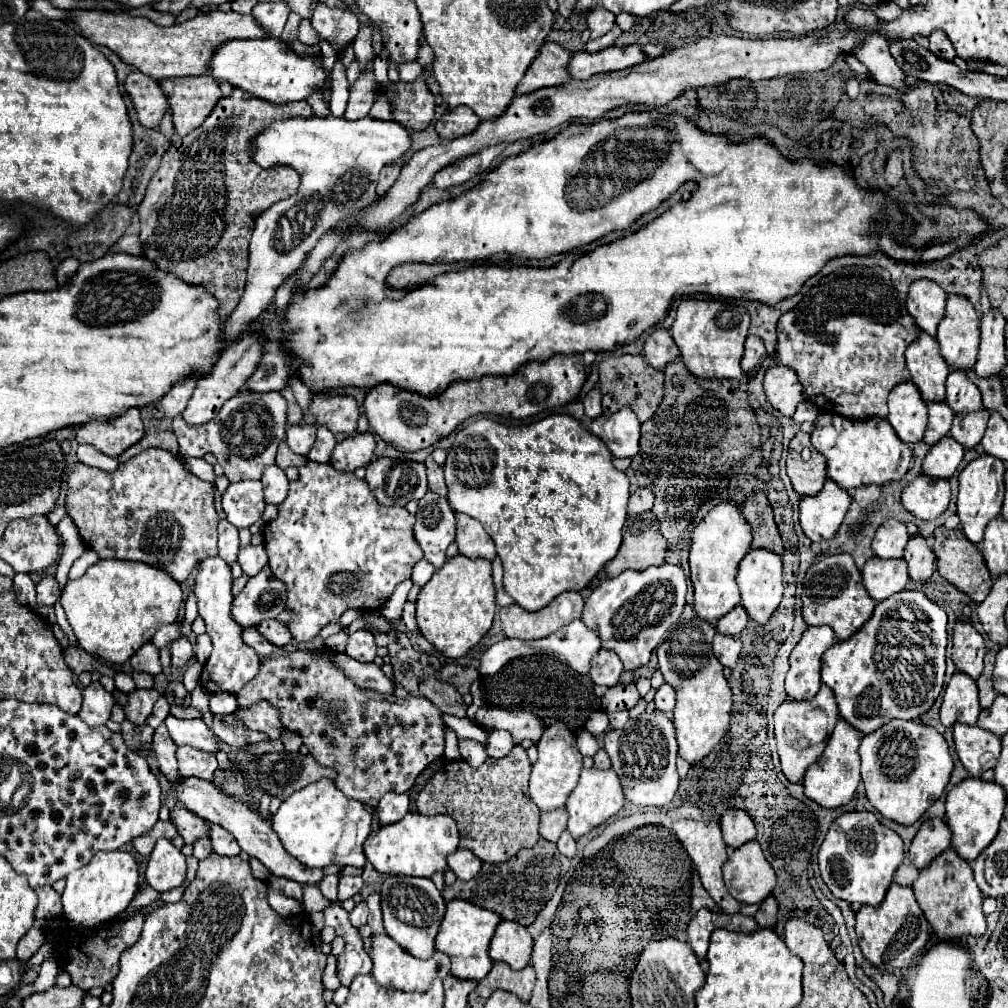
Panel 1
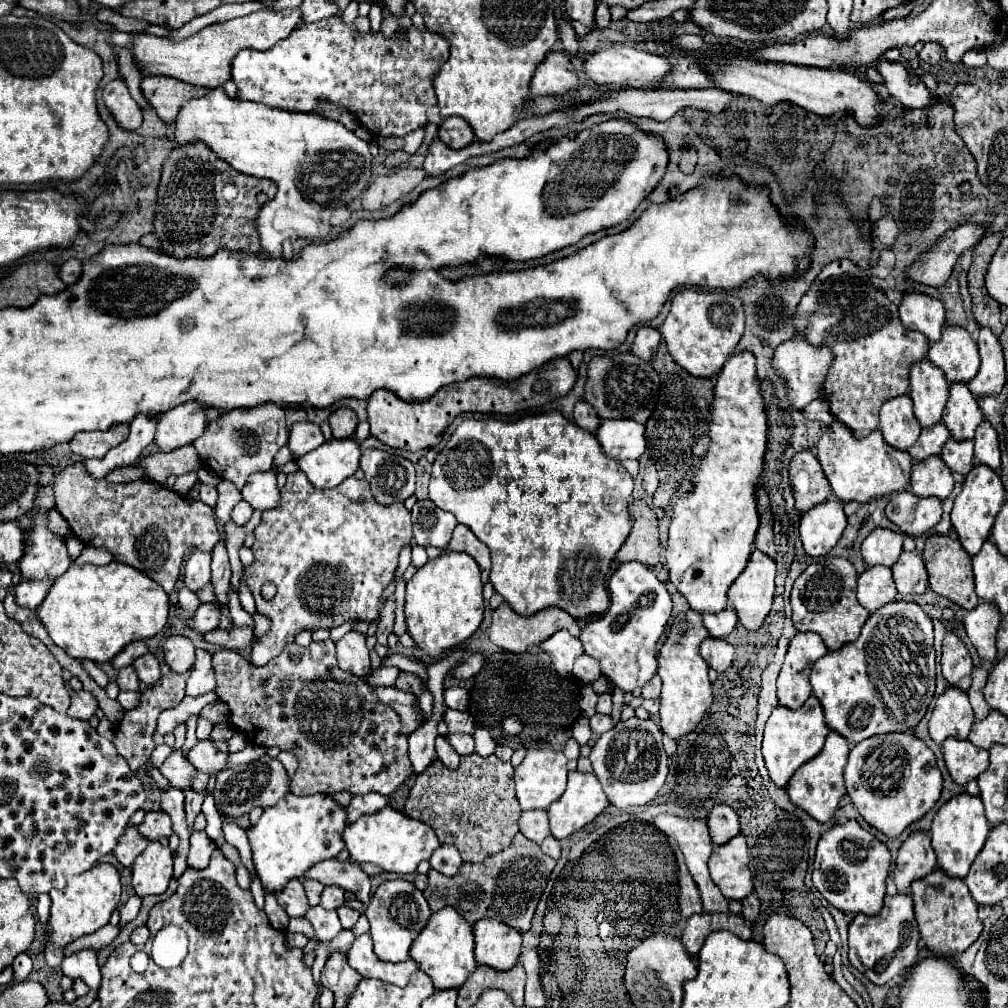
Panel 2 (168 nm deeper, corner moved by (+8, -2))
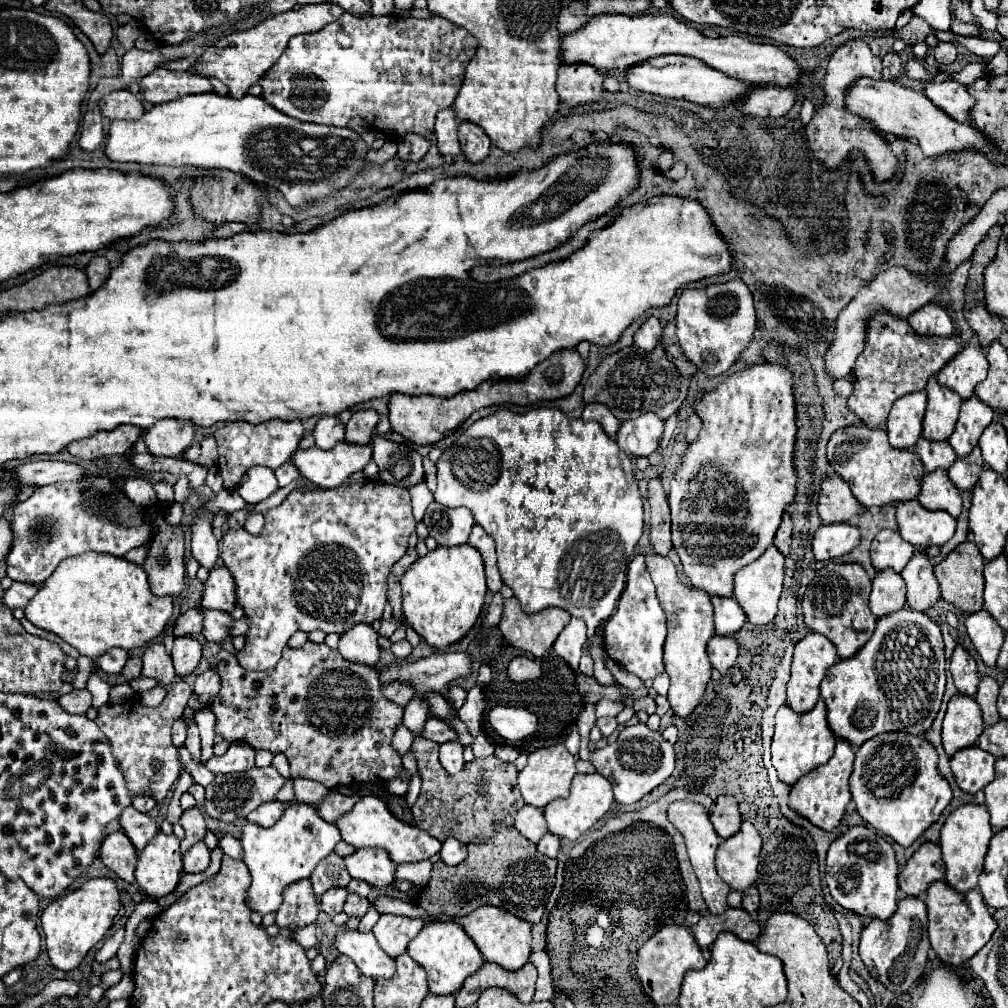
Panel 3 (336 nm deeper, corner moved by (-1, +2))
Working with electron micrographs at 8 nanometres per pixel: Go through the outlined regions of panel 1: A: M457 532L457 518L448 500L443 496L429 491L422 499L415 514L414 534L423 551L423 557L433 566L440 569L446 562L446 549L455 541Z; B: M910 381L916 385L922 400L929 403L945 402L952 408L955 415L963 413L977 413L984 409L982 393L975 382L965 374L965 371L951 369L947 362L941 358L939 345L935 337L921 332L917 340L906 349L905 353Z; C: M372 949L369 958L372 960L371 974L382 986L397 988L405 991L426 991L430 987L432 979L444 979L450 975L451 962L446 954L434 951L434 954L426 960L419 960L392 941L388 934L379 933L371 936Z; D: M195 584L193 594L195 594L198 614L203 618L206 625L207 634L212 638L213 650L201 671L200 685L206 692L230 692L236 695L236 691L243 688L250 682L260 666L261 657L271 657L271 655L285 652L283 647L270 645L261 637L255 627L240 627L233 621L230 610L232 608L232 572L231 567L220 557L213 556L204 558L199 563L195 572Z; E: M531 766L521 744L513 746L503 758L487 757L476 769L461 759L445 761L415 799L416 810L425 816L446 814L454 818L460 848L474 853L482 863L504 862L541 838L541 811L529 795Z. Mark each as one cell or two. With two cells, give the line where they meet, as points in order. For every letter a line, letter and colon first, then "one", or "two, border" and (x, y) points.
A: one
B: two, border (951, 369), (945, 381), (945, 401)
C: one
D: two, border (243, 627), (241, 632), (242, 640), (260, 657)
E: one

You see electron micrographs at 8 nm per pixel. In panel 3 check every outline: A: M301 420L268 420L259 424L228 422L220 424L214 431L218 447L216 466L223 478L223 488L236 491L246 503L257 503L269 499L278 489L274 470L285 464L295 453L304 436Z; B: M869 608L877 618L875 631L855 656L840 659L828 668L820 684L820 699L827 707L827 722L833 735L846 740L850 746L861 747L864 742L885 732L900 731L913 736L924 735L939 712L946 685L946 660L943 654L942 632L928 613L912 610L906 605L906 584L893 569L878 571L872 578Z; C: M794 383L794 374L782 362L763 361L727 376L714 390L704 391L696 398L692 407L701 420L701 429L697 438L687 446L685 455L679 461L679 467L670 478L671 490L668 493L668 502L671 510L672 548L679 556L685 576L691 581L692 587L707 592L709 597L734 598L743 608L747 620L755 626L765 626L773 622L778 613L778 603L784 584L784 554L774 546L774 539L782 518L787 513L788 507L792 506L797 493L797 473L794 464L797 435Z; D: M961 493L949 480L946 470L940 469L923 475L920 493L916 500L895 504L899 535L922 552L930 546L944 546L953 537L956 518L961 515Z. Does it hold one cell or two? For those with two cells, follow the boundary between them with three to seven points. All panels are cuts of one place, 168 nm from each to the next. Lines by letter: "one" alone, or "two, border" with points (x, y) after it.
A: two, border (273, 470), (261, 464), (252, 465), (240, 478), (235, 488), (236, 490)
B: two, border (906, 606), (883, 615), (878, 619)
C: two, border (773, 545), (756, 560), (745, 565), (733, 577), (732, 597)
D: two, border (916, 498), (926, 509), (942, 509), (955, 519)

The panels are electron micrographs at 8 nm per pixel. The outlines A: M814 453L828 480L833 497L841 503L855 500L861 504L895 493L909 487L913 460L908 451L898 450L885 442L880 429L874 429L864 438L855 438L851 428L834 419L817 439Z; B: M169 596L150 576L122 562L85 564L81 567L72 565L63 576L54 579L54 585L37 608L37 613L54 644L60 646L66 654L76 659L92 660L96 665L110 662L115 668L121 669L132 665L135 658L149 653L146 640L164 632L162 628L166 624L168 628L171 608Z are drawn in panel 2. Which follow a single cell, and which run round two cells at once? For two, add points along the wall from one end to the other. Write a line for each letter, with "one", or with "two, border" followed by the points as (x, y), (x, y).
A: one
B: two, border (145, 641), (143, 639), (130, 641), (111, 662)

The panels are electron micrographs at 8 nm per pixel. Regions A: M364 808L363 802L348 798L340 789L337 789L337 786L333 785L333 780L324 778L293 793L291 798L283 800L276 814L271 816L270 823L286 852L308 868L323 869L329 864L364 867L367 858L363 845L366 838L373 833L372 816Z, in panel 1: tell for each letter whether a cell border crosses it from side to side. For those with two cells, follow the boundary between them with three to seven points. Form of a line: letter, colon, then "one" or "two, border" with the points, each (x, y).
A: one

